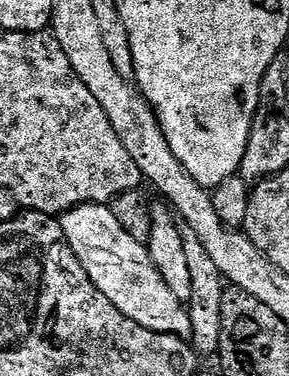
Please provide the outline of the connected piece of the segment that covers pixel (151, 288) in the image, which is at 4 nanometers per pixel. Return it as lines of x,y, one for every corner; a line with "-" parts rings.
80,204
59,217
62,234
74,250
82,270
118,306
126,318
138,322
138,326
146,326
146,330
154,330
162,334
191,337
190,314
187,307
171,293
170,288
150,258
145,245
134,242
118,218
114,218
111,207
106,204

